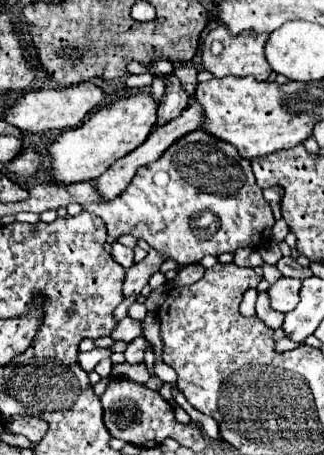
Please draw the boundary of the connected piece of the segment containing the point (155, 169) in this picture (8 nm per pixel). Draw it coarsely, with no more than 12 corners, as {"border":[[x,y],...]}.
{"border":[[195,130],[83,206],[179,264],[261,248],[249,160]]}

